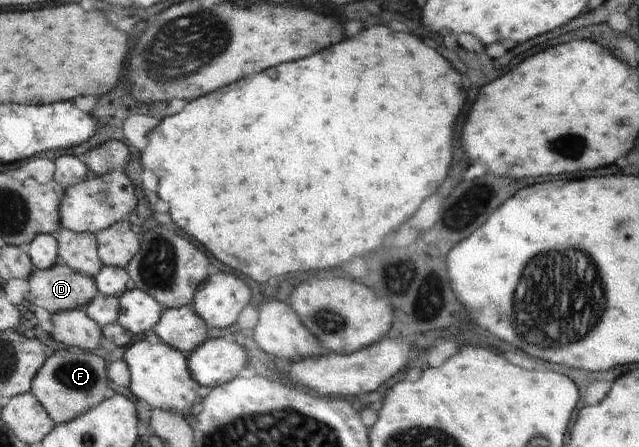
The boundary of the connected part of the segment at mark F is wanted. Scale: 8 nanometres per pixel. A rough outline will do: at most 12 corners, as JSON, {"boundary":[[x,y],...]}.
{"boundary":[[49,354],[32,394],[67,423],[113,391],[101,356]]}

